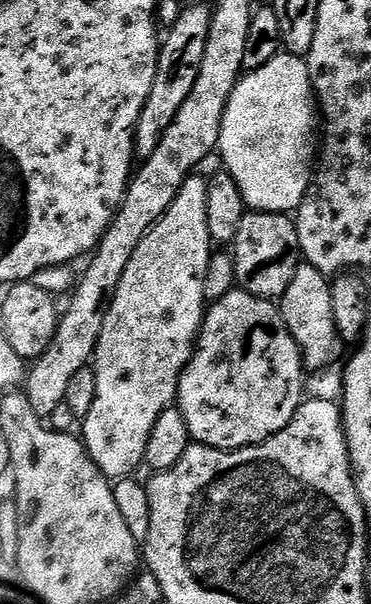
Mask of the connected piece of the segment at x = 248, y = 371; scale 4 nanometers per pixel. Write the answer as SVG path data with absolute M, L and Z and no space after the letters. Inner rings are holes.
M236 286L231 292L225 294L223 298L212 303L206 309L203 326L199 329L199 339L195 341L195 352L191 355L191 360L185 366L185 370L179 379L177 407L185 418L185 426L189 426L189 434L194 443L204 444L210 448L220 448L222 452L233 452L237 448L251 448L255 444L263 444L269 437L276 436L290 422L299 405L303 403L305 399L304 381L303 356L299 353L297 342L293 342L293 334L289 334L289 330L283 321L283 315L279 313L278 307L270 299L255 297L253 294L244 292L242 288Z

